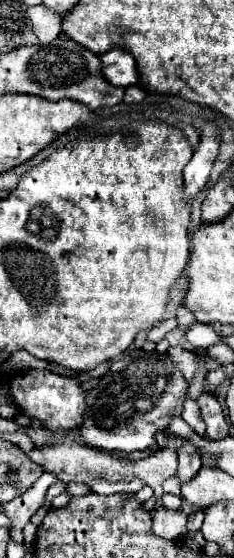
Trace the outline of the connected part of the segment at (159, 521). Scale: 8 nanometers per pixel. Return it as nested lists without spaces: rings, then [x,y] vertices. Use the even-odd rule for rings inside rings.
[[[161,502],[155,504],[155,516],[153,516],[153,534],[161,538],[183,538],[187,534],[187,514],[181,510],[168,510],[161,506]]]

